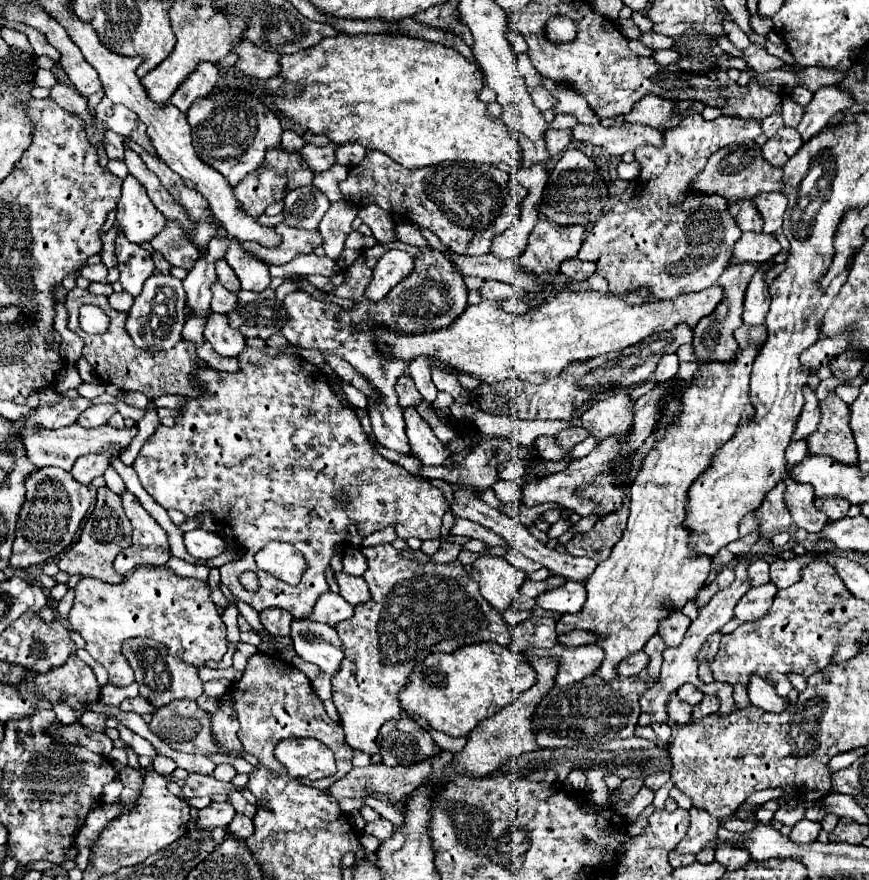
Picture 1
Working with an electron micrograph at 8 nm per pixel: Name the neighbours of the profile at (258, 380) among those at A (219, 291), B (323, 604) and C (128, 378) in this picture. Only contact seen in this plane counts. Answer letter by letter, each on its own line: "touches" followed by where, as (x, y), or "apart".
A: apart
B: touches (315, 603)
C: touches (197, 384)

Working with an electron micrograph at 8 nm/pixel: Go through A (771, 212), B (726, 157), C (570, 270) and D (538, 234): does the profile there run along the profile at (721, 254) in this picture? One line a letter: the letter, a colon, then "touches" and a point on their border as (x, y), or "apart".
A: apart
B: touches (703, 168)
C: touches (588, 261)
D: touches (581, 244)

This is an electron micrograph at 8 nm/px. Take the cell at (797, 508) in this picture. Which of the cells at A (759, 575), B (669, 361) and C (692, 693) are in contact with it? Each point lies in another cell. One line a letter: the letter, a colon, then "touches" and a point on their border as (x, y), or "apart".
A: apart
B: apart
C: apart

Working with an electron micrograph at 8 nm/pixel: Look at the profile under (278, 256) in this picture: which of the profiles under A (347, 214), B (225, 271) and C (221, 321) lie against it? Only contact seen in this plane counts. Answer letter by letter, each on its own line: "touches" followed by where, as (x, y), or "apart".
A: touches (321, 237)
B: apart
C: apart

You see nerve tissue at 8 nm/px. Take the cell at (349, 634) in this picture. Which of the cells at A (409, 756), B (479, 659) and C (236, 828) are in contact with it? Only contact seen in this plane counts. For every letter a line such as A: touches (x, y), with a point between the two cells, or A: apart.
A: touches (379, 731)
B: touches (444, 652)
C: apart

